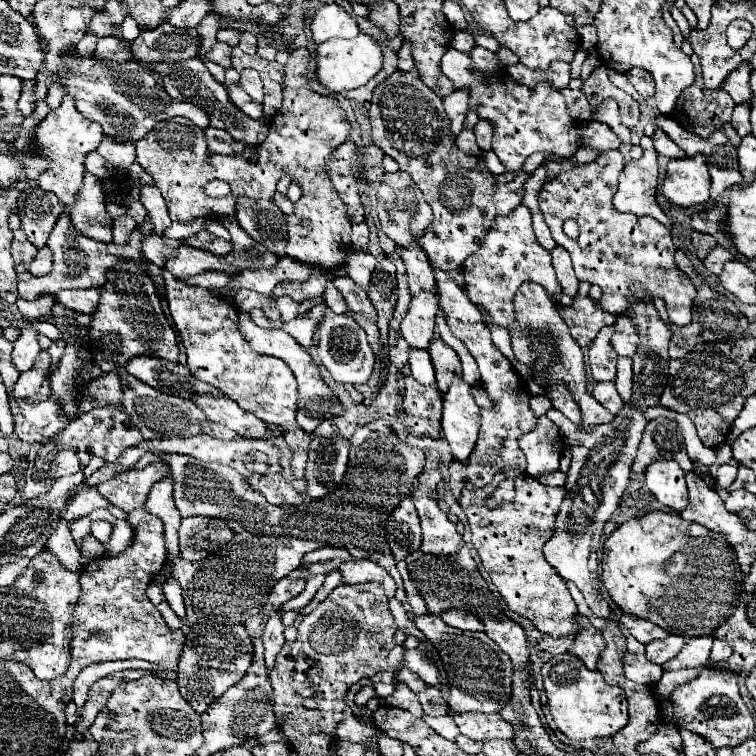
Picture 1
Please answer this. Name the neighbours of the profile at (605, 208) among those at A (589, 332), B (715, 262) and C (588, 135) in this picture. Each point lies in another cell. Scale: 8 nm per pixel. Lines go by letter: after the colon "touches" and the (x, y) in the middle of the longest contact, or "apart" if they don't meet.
A: touches (607, 310)
B: apart
C: touches (609, 149)

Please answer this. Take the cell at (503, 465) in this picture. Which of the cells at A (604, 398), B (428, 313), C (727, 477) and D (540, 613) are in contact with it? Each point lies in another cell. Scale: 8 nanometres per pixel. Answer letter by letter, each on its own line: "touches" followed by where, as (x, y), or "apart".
A: apart
B: touches (438, 301)
C: apart
D: touches (479, 486)

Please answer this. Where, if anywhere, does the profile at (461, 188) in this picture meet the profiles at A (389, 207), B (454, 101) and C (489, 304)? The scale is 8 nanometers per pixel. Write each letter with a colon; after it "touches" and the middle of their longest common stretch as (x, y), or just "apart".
A: touches (421, 191)
B: touches (448, 118)
C: touches (486, 233)

